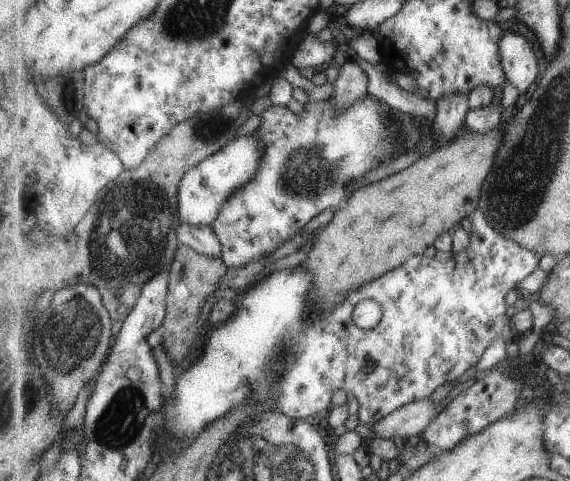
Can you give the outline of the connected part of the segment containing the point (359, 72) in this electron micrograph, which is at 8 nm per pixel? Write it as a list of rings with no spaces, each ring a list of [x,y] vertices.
[[[356,61],[342,62],[339,76],[334,81],[334,92],[331,99],[334,100],[334,107],[340,111],[348,109],[358,98],[367,93],[369,76]]]

